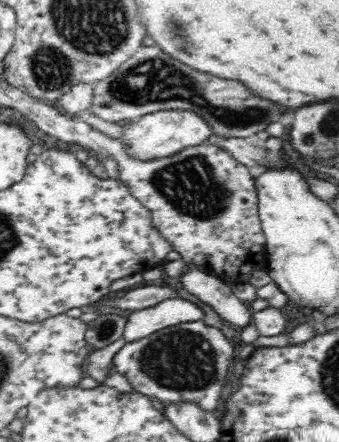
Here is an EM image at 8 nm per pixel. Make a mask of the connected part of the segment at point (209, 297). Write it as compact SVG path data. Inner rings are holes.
M190 265L189 270L179 278L183 289L211 306L226 324L238 330L251 325L253 310L235 297L229 283L202 272L194 265Z

